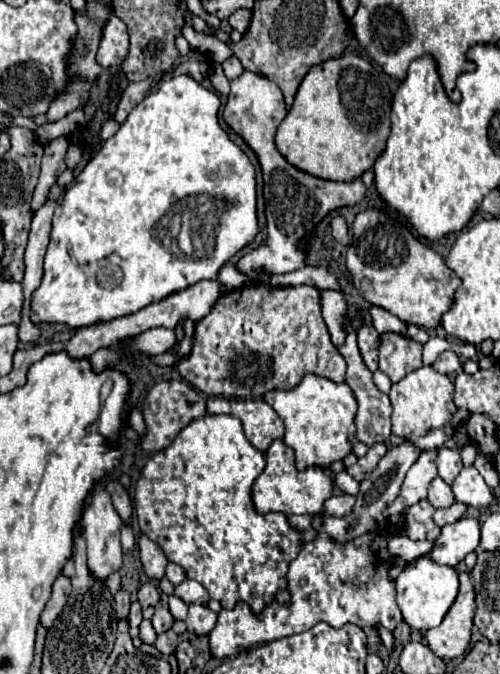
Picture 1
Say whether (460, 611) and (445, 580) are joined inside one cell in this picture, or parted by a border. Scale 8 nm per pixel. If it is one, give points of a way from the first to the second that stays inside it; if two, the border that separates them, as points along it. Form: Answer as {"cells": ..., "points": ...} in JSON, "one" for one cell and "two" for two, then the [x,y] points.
{"cells":"two","points":[[424,633],[432,627],[440,626],[449,608],[455,602],[460,588],[458,579],[459,568]]}

